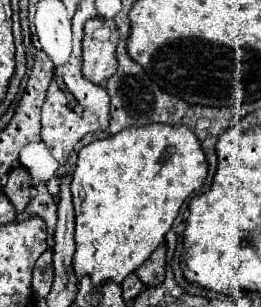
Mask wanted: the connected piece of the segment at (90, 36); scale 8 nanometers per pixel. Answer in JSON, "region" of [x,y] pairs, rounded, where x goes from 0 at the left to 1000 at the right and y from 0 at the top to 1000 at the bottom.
{"region":[[[356,55],[326,75],[318,121],[318,244],[356,270],[395,277],[448,231],[441,160],[456,94],[441,62]]]}

